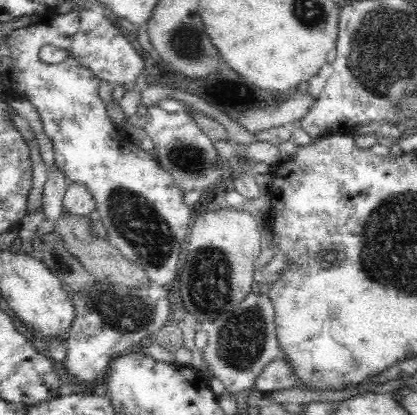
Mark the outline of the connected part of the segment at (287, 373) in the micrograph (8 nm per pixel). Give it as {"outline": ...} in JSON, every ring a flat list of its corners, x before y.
{"outline":[[283,350,282,355,277,360,266,366,266,370,262,374,258,375,254,388,262,394,288,389,316,389,315,386,307,384,301,376,297,375,294,363,290,360,290,356,287,356,285,350]]}

